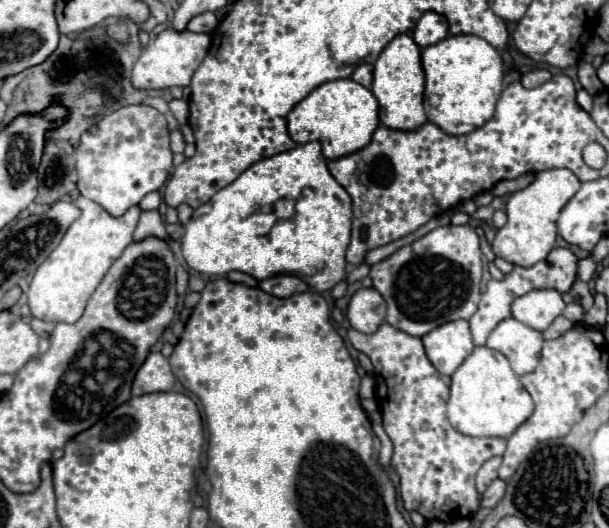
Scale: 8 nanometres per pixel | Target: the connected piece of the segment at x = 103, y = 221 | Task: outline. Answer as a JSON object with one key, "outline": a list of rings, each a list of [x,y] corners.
{"outline":[[[79,197],[75,205],[81,209],[77,221],[71,223],[61,243],[51,251],[45,263],[35,271],[27,303],[31,307],[31,315],[41,321],[53,323],[75,323],[83,311],[91,293],[97,289],[99,281],[111,267],[111,263],[121,257],[123,249],[133,241],[133,229],[137,227],[141,209],[135,205],[125,215],[113,217],[101,205]]]}

